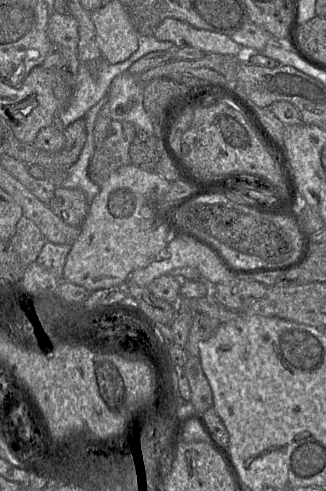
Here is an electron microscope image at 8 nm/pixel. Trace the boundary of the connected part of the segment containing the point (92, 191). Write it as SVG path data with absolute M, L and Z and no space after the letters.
M108 93L95 106L90 108L83 117L87 132L85 145L78 160L69 168L66 179L62 182L61 186L58 186L81 190L86 195L89 203L100 191L100 187L89 178L88 166L95 151L94 126L96 118L107 102Z

